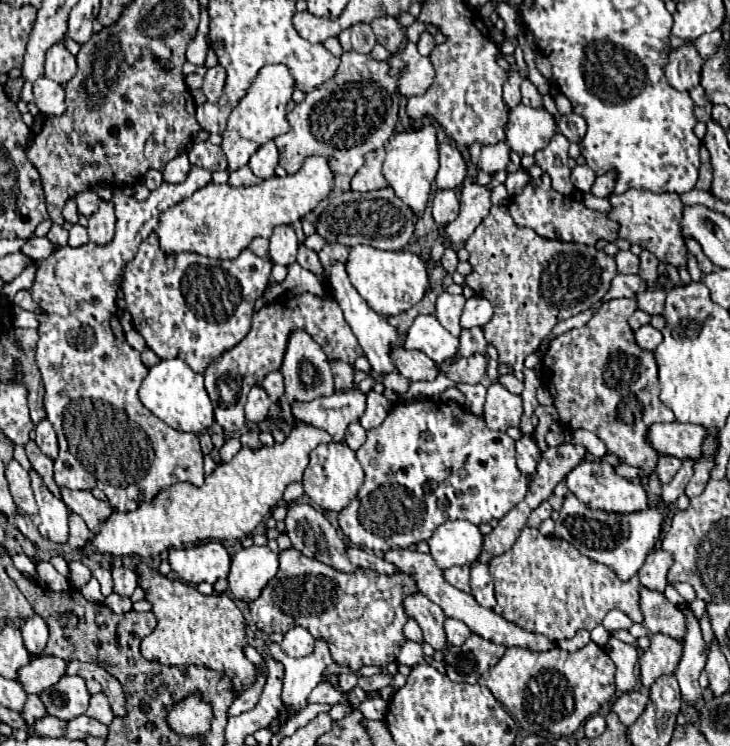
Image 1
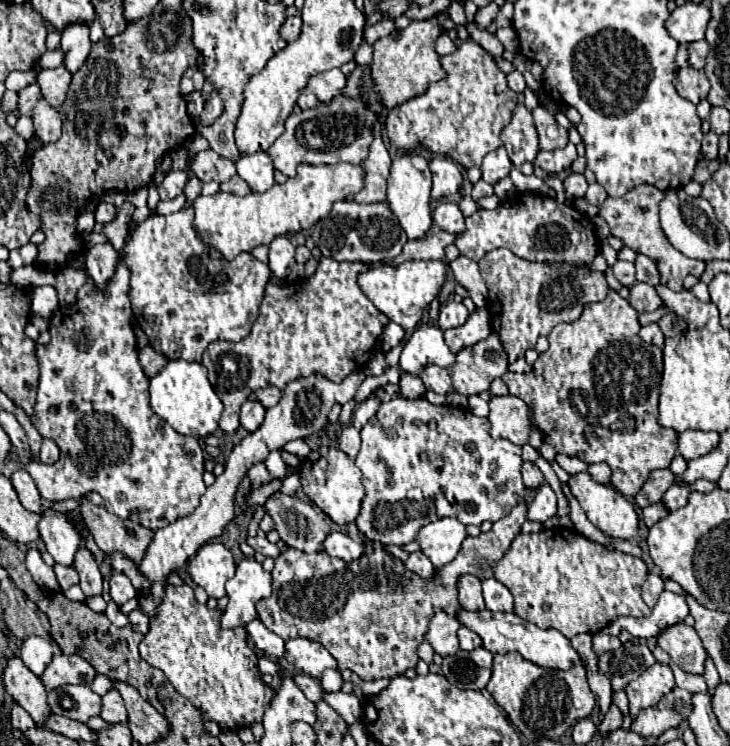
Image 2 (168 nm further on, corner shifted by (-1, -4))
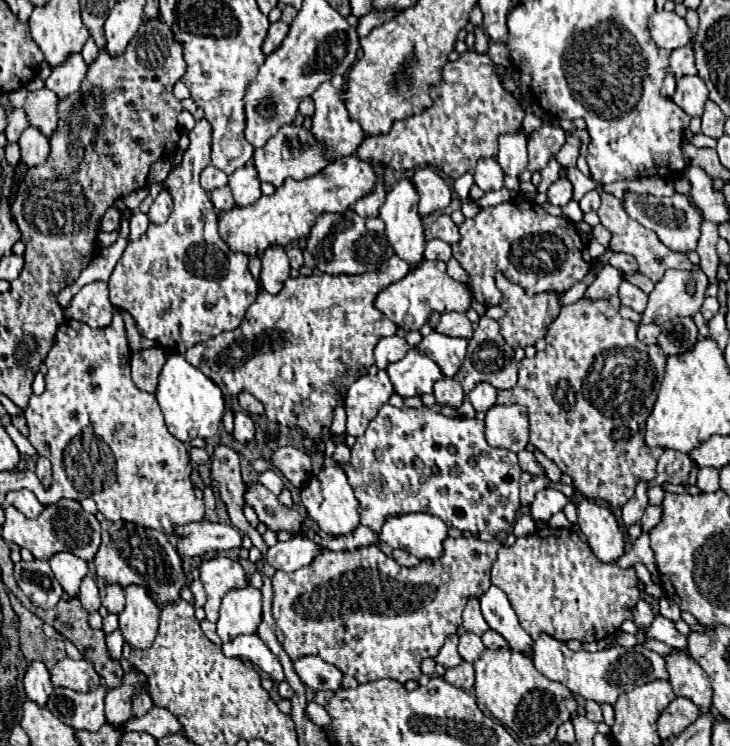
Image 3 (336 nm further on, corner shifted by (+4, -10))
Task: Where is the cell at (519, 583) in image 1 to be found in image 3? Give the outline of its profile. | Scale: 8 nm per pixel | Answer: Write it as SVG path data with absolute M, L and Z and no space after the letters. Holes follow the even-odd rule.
M543 527L527 537L517 539L511 547L503 545L491 569L491 583L507 593L521 627L533 639L537 639L541 633L547 633L559 641L599 641L607 635L617 633L623 621L633 621L633 605L641 597L635 569L621 569L617 563L601 563L581 541L575 529Z

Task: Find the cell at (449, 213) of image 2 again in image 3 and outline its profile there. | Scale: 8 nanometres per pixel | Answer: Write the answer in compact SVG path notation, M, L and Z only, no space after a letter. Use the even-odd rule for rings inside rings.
M439 215L435 219L435 223L431 225L431 235L445 241L445 243L449 243L449 245L459 241L459 229L457 229L457 225L453 223L453 219L449 215Z

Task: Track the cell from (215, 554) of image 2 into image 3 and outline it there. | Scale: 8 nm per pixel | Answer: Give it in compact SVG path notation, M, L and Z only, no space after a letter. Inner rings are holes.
M213 557L205 559L199 567L199 581L205 587L207 593L207 603L205 603L205 613L211 623L217 621L219 605L221 599L227 591L235 587L245 587L247 577L243 567L237 561L231 561L227 557Z

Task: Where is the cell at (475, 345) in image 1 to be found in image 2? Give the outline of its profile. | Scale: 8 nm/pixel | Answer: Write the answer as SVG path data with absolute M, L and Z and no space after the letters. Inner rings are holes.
M492 333L470 349L472 353L460 351L452 367L454 389L462 395L478 395L488 391L490 383L508 371L508 355L498 335Z

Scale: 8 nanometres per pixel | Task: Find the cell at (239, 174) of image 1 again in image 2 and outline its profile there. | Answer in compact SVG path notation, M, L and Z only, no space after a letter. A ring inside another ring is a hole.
M234 175L230 181L220 183L220 191L232 193L232 195L248 195L250 193L250 187L246 185L246 181L242 181L238 175Z

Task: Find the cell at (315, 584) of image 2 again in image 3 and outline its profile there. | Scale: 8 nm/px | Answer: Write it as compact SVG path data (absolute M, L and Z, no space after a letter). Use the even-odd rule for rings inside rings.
M459 537L445 541L445 553L439 561L421 561L417 567L405 569L377 547L357 551L323 551L311 565L293 573L275 571L273 575L273 617L275 635L285 653L295 661L303 655L317 655L335 665L341 673L355 677L359 683L391 677L399 683L421 677L421 661L435 657L447 635L461 625L461 613L469 595L479 597L489 585L491 565L497 559L501 543L497 539L485 543L475 537Z

